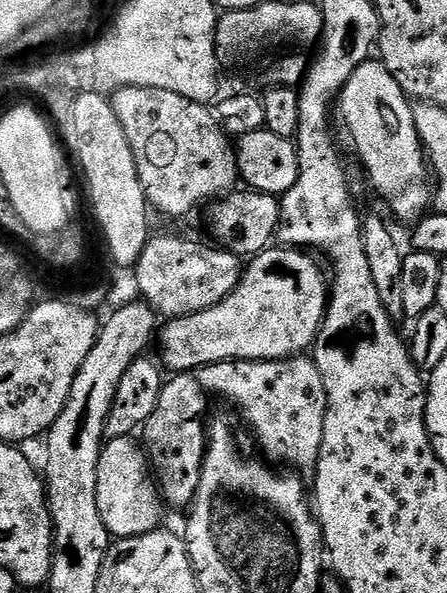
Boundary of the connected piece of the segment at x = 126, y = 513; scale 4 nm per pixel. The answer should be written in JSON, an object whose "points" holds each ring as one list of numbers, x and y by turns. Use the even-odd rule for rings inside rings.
{"points":[[132,436,108,440,103,446,96,469,96,506,104,526,115,539,138,537,161,524,163,499,150,479,151,467,144,448]]}

